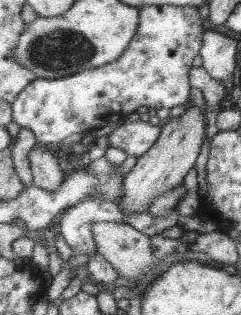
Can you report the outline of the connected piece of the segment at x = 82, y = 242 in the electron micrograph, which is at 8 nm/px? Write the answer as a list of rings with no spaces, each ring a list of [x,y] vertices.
[[[92,195],[83,202],[66,208],[57,219],[59,234],[70,247],[71,254],[91,254],[95,250],[91,226],[98,221],[119,220],[123,213],[114,201],[106,201],[100,195]]]

